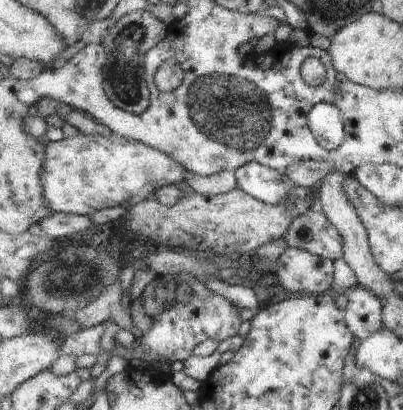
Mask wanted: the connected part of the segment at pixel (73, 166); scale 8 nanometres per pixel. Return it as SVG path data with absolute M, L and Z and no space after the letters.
M78 133L73 137L63 138L61 141L47 141L47 161L44 162L43 170L43 186L44 186L44 198L48 200L48 204L52 208L54 213L66 213L73 215L87 215L92 217L98 211L108 209L111 207L126 207L132 208L143 201L151 198L155 198L155 193L167 185L176 185L178 182L185 181L187 177L194 175L189 171L186 171L178 162L175 162L170 155L166 155L163 151L151 148L144 145L142 142L137 142L132 139L124 139L123 137L115 136L106 138L101 135L86 135Z

